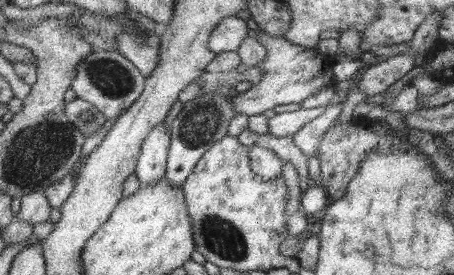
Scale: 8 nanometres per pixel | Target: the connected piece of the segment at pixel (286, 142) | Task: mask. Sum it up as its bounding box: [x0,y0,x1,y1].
[239,128,312,187]

